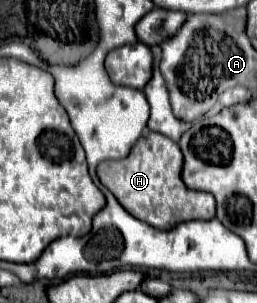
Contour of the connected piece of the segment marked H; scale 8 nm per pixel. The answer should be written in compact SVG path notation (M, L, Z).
M148 133L138 139L128 157L120 161L102 161L98 165L98 179L108 187L122 207L140 221L156 229L172 229L182 221L212 219L216 215L216 201L210 193L192 191L182 181L182 151L176 141L162 133Z

